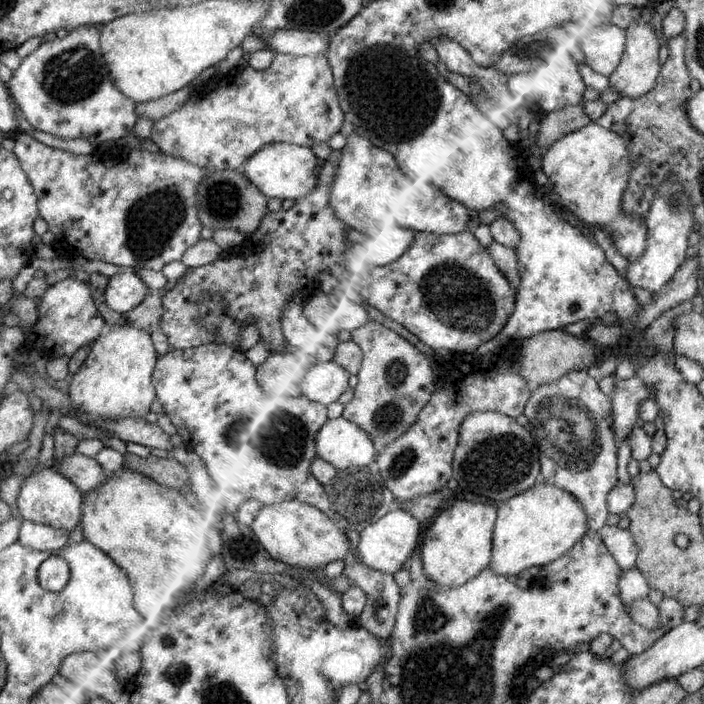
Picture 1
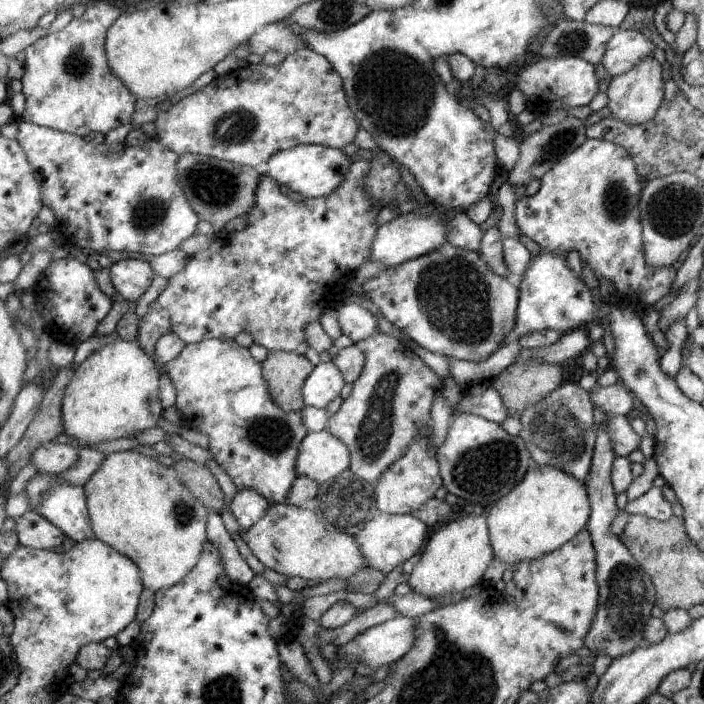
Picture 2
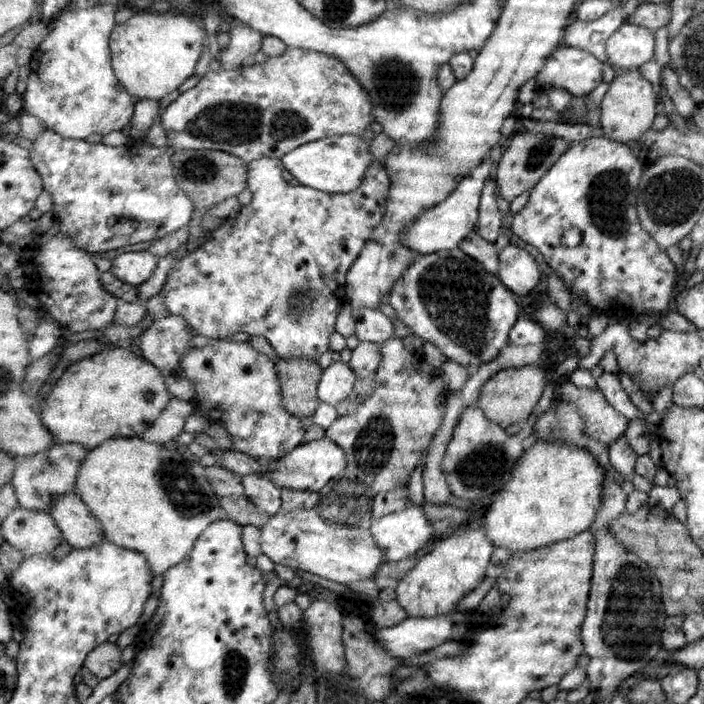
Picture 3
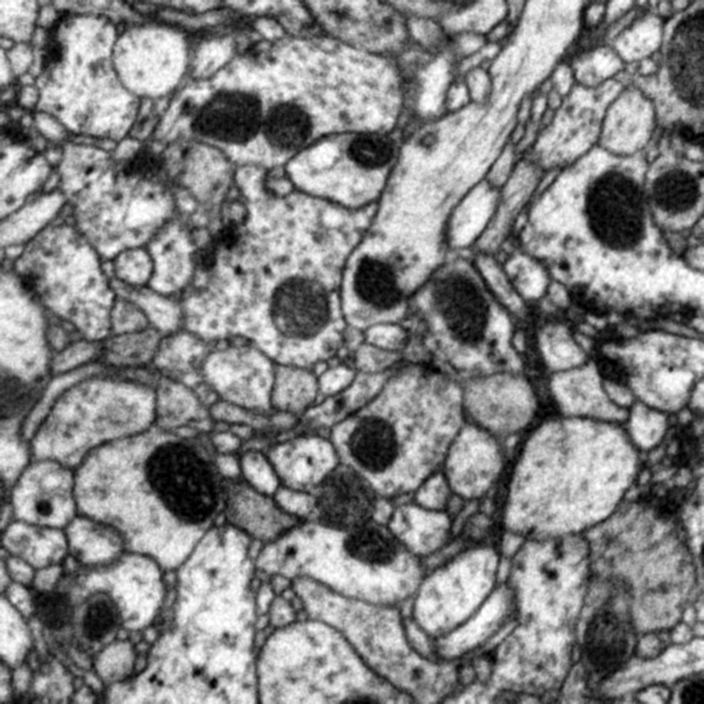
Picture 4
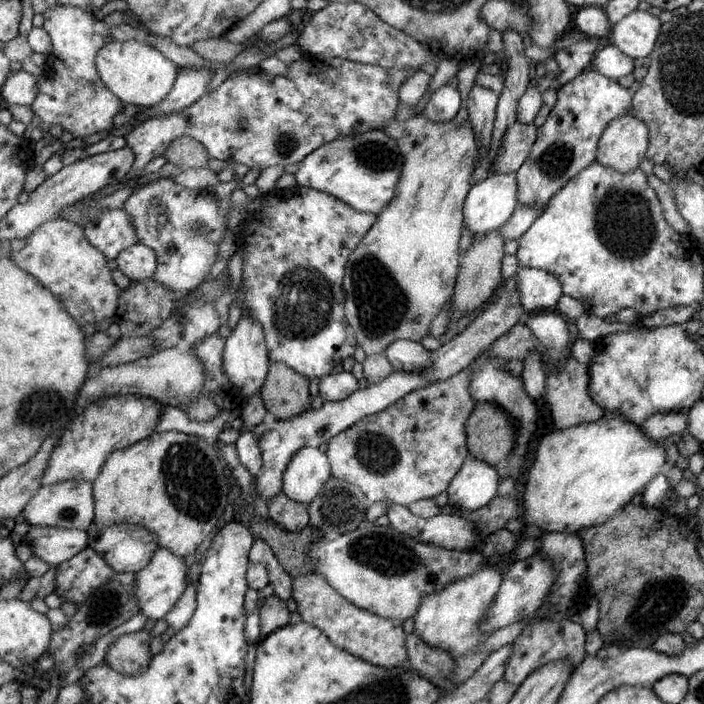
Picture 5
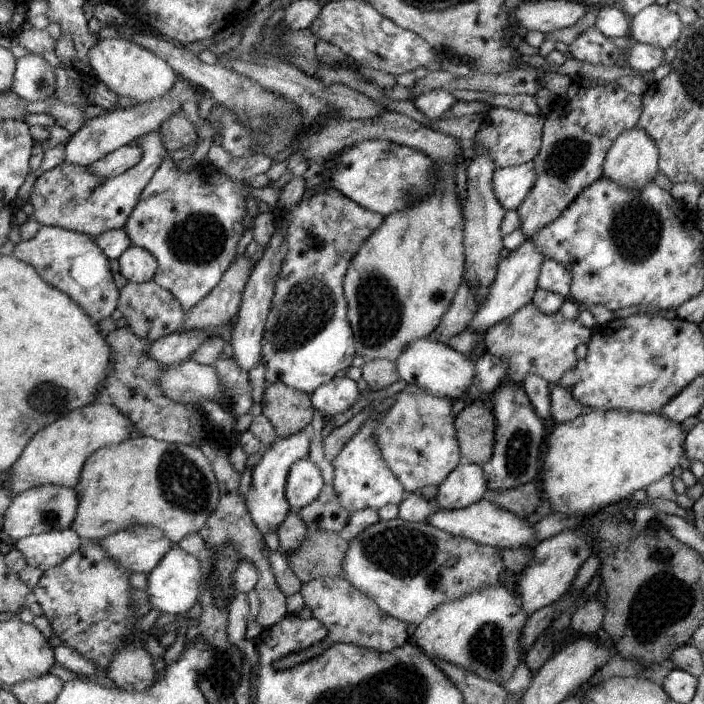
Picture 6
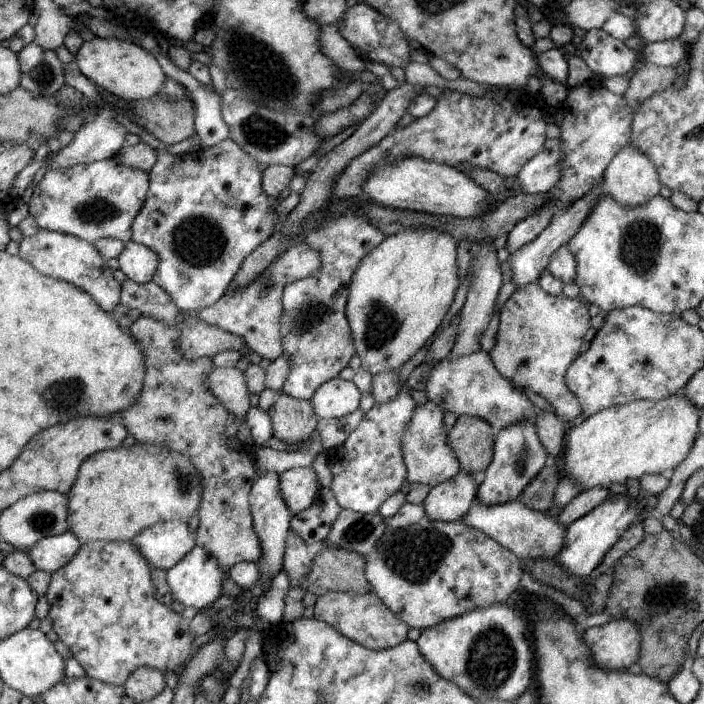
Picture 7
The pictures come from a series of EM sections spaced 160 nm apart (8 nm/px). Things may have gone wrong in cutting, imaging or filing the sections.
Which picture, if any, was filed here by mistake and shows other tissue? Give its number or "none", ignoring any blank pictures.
none

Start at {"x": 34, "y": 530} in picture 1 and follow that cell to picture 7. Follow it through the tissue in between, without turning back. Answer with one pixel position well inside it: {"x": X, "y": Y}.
{"x": 52, "y": 553}

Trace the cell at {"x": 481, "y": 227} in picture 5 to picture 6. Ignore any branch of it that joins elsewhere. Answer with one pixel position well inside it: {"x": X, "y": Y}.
{"x": 511, "y": 185}

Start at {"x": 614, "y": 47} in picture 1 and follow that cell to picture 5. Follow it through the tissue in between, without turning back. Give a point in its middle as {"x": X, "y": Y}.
{"x": 636, "y": 34}

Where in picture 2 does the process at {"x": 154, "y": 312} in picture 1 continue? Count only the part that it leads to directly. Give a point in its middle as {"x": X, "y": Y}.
{"x": 158, "y": 323}

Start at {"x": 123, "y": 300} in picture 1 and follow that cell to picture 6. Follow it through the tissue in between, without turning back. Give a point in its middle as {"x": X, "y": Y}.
{"x": 138, "y": 265}

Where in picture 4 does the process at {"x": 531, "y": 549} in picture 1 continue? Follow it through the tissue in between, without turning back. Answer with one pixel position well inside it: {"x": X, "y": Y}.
{"x": 572, "y": 474}

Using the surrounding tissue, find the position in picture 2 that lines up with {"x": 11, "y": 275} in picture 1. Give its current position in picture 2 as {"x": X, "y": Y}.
{"x": 8, "y": 263}

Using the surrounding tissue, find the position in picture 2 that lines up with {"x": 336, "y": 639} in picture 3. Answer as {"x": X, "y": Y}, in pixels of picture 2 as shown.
{"x": 343, "y": 647}

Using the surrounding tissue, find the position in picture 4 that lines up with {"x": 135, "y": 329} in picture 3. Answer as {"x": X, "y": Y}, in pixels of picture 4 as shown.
{"x": 133, "y": 335}

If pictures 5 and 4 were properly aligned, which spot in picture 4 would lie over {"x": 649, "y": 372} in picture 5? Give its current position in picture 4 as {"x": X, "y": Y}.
{"x": 651, "y": 362}

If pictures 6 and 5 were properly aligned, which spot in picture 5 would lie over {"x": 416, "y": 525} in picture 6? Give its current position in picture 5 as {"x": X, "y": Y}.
{"x": 416, "y": 533}

